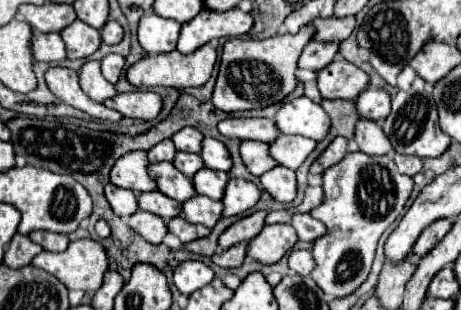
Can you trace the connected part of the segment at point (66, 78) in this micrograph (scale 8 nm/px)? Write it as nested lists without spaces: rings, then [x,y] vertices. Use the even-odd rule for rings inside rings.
[[[50,68],[46,72],[46,84],[50,88],[50,92],[60,98],[62,102],[86,112],[88,116],[96,118],[96,120],[110,120],[110,122],[118,122],[122,118],[120,112],[106,108],[104,104],[98,104],[94,100],[90,100],[80,84],[78,84],[78,74],[70,68]]]

